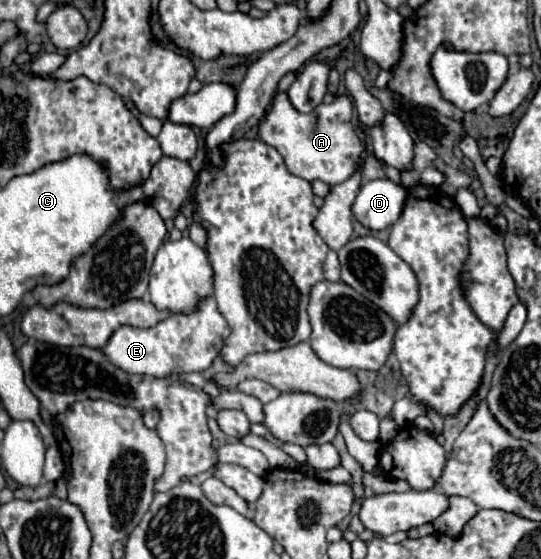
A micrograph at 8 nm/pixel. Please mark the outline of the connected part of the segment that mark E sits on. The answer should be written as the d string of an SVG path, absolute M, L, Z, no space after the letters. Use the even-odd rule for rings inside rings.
M209 296L199 302L197 312L193 314L173 314L153 328L131 328L123 326L113 332L111 340L103 348L109 360L131 374L147 374L147 376L171 376L181 372L203 372L207 370L215 358L219 358L225 340L231 336L231 328L217 310L215 298Z

